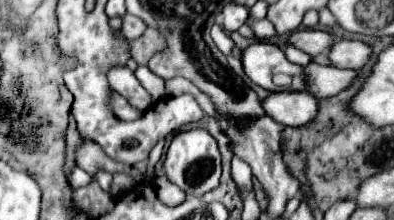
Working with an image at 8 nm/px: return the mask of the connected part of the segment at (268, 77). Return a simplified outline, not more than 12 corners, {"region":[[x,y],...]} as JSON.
{"region":[[271,43],[243,49],[241,65],[253,83],[283,91],[275,73],[291,75],[291,89],[305,91],[303,67],[289,63]]}

